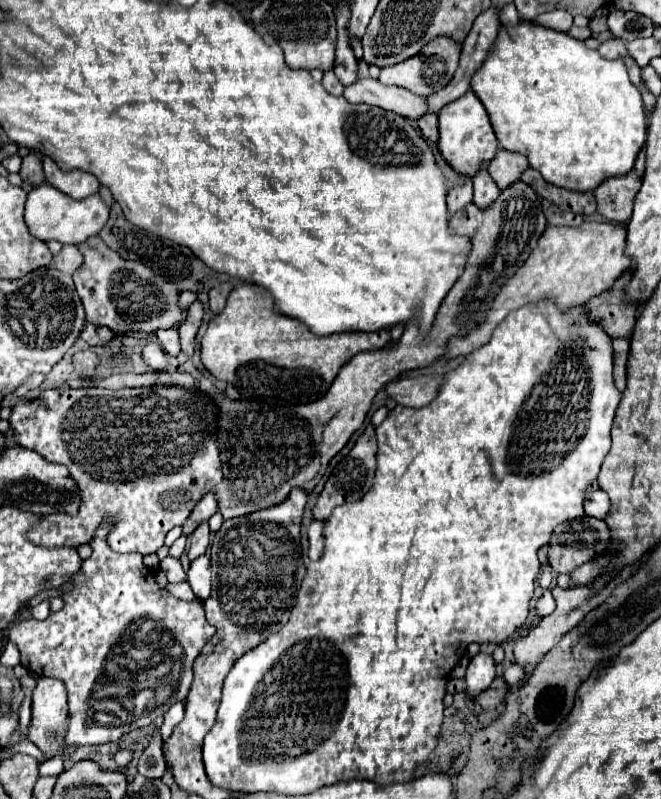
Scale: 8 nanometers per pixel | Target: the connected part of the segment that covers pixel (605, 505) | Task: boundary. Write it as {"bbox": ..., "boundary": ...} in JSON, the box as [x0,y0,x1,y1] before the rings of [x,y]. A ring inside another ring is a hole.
{"bbox":[584,489,610,519],"boundary":[[[596,489],[590,493],[590,499],[584,499],[584,511],[588,517],[596,517],[596,519],[604,519],[610,511],[610,499],[606,497],[604,491]]]}

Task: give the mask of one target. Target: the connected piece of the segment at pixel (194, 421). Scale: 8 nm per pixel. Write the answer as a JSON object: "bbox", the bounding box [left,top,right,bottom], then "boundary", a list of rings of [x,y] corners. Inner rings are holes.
{"bbox":[10,387,222,555],"boundary":[[[60,387],[60,389],[46,389],[42,391],[34,401],[28,403],[18,403],[12,409],[10,415],[10,427],[14,433],[14,439],[20,447],[26,447],[30,451],[36,451],[38,455],[42,455],[46,461],[50,463],[60,463],[66,465],[72,479],[78,483],[80,489],[80,511],[74,517],[68,517],[64,513],[56,513],[56,515],[46,515],[42,517],[38,523],[34,523],[34,527],[30,527],[28,531],[28,541],[34,545],[42,545],[42,547],[80,547],[84,543],[90,543],[94,537],[94,531],[100,527],[104,513],[116,513],[122,515],[122,523],[116,525],[110,535],[108,535],[108,545],[112,551],[116,553],[140,553],[140,555],[148,555],[148,553],[156,553],[162,545],[164,545],[164,537],[172,527],[182,527],[184,521],[188,519],[192,507],[202,499],[202,495],[206,495],[208,491],[212,491],[214,485],[218,485],[222,481],[222,463],[220,463],[220,451],[218,451],[218,435],[214,435],[214,427],[216,427],[216,407],[208,397],[196,395],[190,389],[184,387],[142,387],[142,389],[120,389],[120,391],[112,391],[112,389],[100,389],[100,387],[92,387],[92,389],[70,389],[70,387]]]}

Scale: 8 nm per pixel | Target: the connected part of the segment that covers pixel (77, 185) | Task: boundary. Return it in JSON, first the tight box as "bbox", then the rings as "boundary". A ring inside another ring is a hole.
{"bbox":[42,157,100,201],"boundary":[[[42,157],[42,161],[44,161],[44,173],[46,173],[48,185],[64,191],[72,199],[80,201],[100,191],[100,183],[94,175],[86,171],[78,171],[78,169],[72,173],[64,173],[58,169],[58,165],[50,157]]]}

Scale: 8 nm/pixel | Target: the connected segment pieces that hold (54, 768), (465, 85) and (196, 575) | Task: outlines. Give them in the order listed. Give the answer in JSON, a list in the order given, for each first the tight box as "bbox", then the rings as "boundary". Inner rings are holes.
[{"bbox":[39,745,71,777],"boundary":[[[66,745],[64,751],[58,755],[53,757],[52,759],[46,760],[40,763],[39,766],[39,777],[40,776],[58,776],[63,772],[63,763],[65,754],[71,749],[70,745]]]},{"bbox":[428,19,500,113],"boundary":[[[476,19],[474,21],[470,35],[462,43],[460,65],[456,69],[452,83],[448,83],[446,89],[438,91],[438,95],[428,97],[432,113],[438,113],[444,105],[448,105],[450,101],[456,101],[470,89],[470,77],[484,63],[488,49],[496,39],[498,25],[500,25],[498,19]]]},{"bbox":[188,555,210,601],"boundary":[[[200,555],[192,561],[188,569],[188,583],[200,601],[210,597],[210,559],[208,555]]]}]

